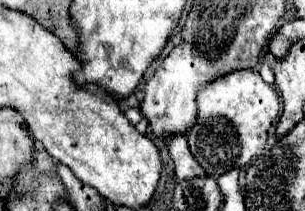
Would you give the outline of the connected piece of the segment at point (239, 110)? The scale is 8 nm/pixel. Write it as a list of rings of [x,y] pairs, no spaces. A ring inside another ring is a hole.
[[[236,70],[202,84],[196,102],[198,118],[188,130],[186,140],[192,156],[210,176],[220,176],[232,168],[242,168],[258,156],[280,110],[276,90],[266,84],[256,70]]]

